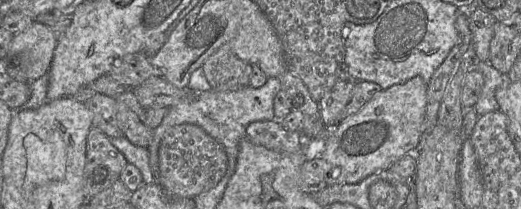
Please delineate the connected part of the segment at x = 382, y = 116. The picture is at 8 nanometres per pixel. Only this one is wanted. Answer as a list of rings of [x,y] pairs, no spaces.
[[[415,76],[403,84],[393,85],[375,94],[357,113],[343,119],[335,128],[328,129],[321,157],[327,163],[327,186],[356,184],[366,177],[388,169],[391,164],[406,154],[413,154],[418,146],[426,116],[428,84]]]

